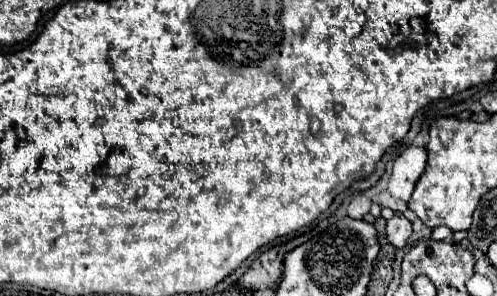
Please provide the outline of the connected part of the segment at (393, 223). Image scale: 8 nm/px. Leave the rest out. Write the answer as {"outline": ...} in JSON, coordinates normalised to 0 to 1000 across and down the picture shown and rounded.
{"outline":[[[795,720],[791,740],[779,747],[779,801],[783,801],[783,814],[799,841],[807,841],[807,834],[815,834],[823,794],[827,794],[827,747],[811,720]]]}

